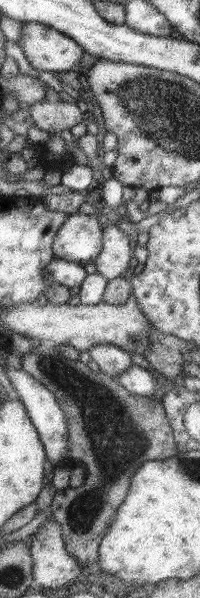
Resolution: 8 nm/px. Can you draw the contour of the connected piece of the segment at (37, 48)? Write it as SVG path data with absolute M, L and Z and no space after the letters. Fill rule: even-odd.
M34 22L22 23L17 44L32 69L52 74L72 70L83 54L67 36Z

